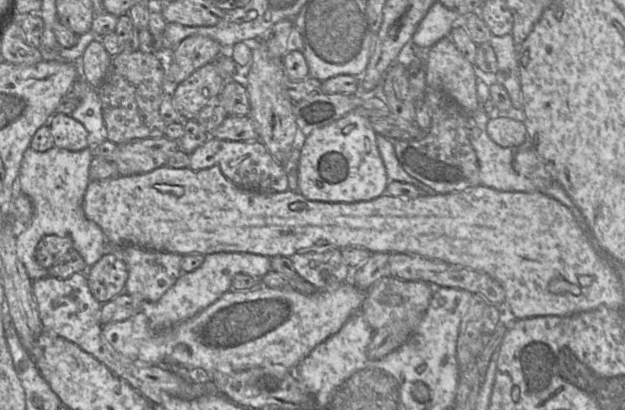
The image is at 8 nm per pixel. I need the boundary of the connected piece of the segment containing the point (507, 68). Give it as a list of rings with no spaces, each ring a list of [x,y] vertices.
[[[512,34],[492,36],[488,42],[497,57],[496,80],[507,90],[515,109],[522,110],[522,94],[517,66],[517,48]]]

